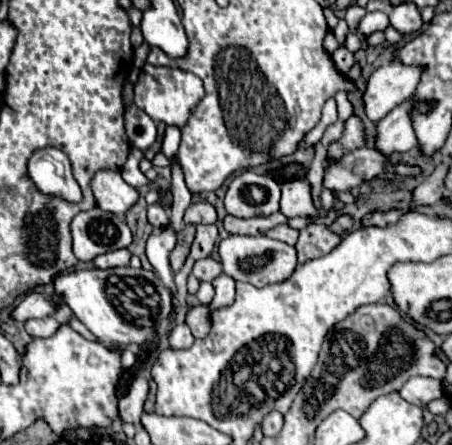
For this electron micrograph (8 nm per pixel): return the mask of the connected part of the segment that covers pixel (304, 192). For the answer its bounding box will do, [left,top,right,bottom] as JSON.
[280,179,318,219]

